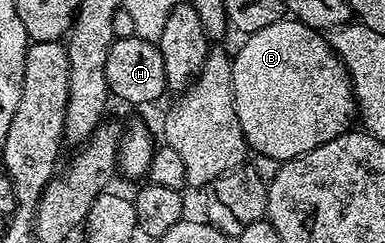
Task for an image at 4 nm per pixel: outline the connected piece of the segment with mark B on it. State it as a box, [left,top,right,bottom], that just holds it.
[231,18,357,162]

